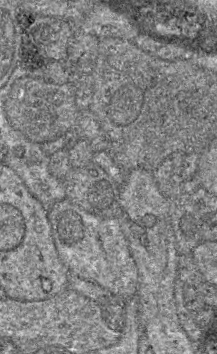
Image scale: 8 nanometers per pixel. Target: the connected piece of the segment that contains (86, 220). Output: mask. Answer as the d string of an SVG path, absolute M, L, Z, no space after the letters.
M68 198L55 203L47 216L58 255L70 274L93 281L124 300L137 293L137 266L116 217L97 216Z

